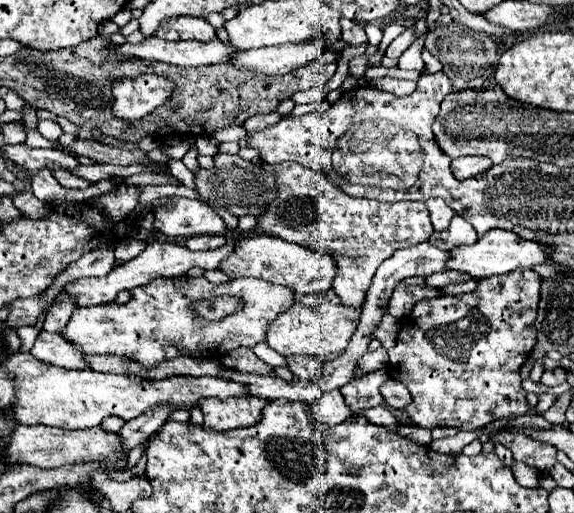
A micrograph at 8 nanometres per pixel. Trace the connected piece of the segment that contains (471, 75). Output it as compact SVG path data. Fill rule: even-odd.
M441 25L427 31L425 37L425 49L443 63L443 73L451 79L453 91L465 91L465 89L481 89L483 83L489 79L489 75L495 73L499 55L495 43L485 35L471 31L465 25Z

